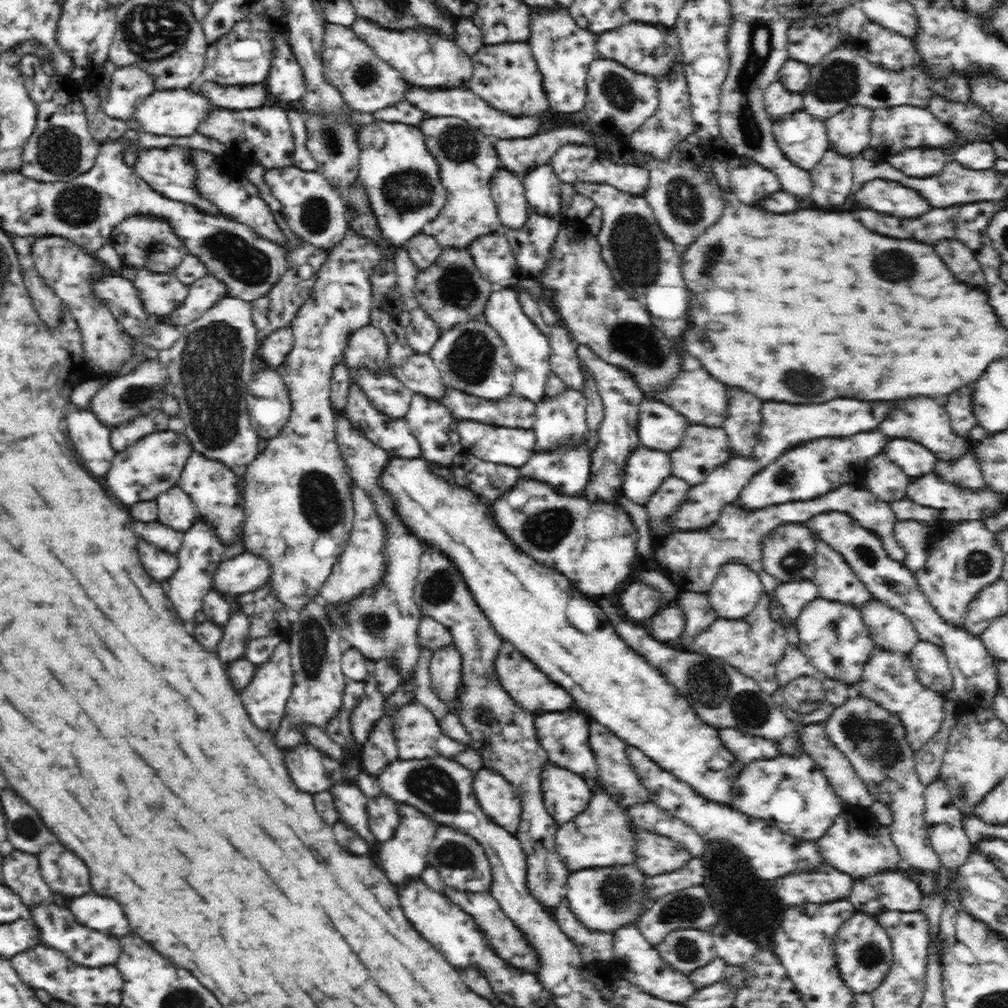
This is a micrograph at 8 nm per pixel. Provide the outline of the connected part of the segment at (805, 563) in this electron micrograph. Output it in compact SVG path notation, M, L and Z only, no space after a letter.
M788 522L773 530L763 540L764 569L782 583L799 580L812 581L815 574L815 558L820 539L805 524Z

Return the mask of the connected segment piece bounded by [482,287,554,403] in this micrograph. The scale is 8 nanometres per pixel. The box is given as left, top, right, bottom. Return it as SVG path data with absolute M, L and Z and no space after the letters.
M510 287L493 292L485 306L482 320L498 331L509 352L514 366L511 394L520 395L533 403L544 400L547 382L554 375L550 359L552 354L551 342L523 309L518 292L513 289L510 290Z

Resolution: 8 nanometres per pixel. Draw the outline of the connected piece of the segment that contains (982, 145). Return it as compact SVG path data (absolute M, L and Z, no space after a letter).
M970 140L955 146L952 155L956 162L972 170L992 168L997 158L992 144L980 140Z

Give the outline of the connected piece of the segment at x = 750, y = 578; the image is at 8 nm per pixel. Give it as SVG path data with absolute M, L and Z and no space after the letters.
M729 561L721 564L709 594L720 617L742 618L761 600L762 581L746 563Z

